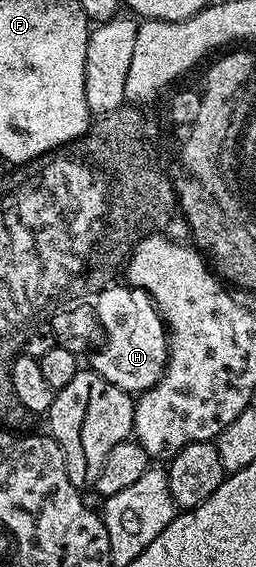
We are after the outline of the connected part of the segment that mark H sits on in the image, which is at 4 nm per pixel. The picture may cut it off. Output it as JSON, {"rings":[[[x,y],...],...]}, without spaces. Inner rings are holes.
{"rings":[[[117,286],[107,287],[97,309],[103,342],[92,352],[91,367],[119,389],[130,393],[150,391],[165,372],[165,363],[169,360],[169,336],[165,320],[157,311],[149,292],[142,287]]]}

